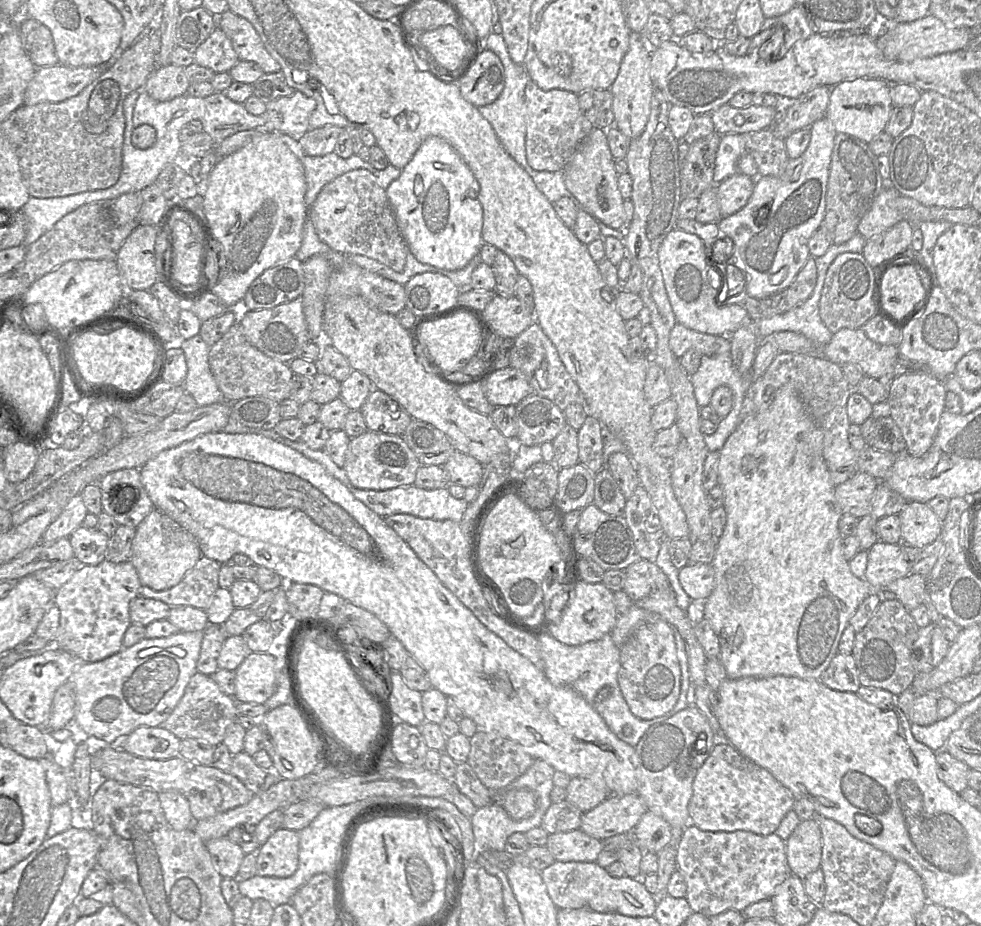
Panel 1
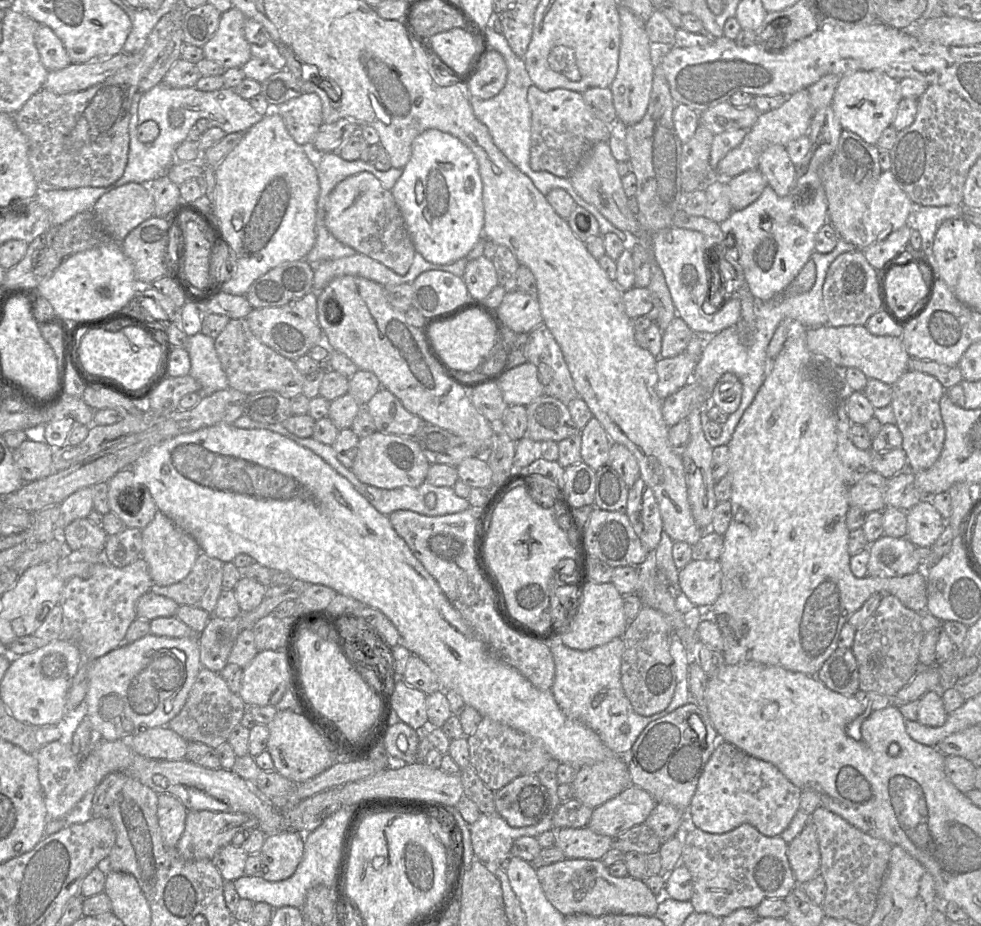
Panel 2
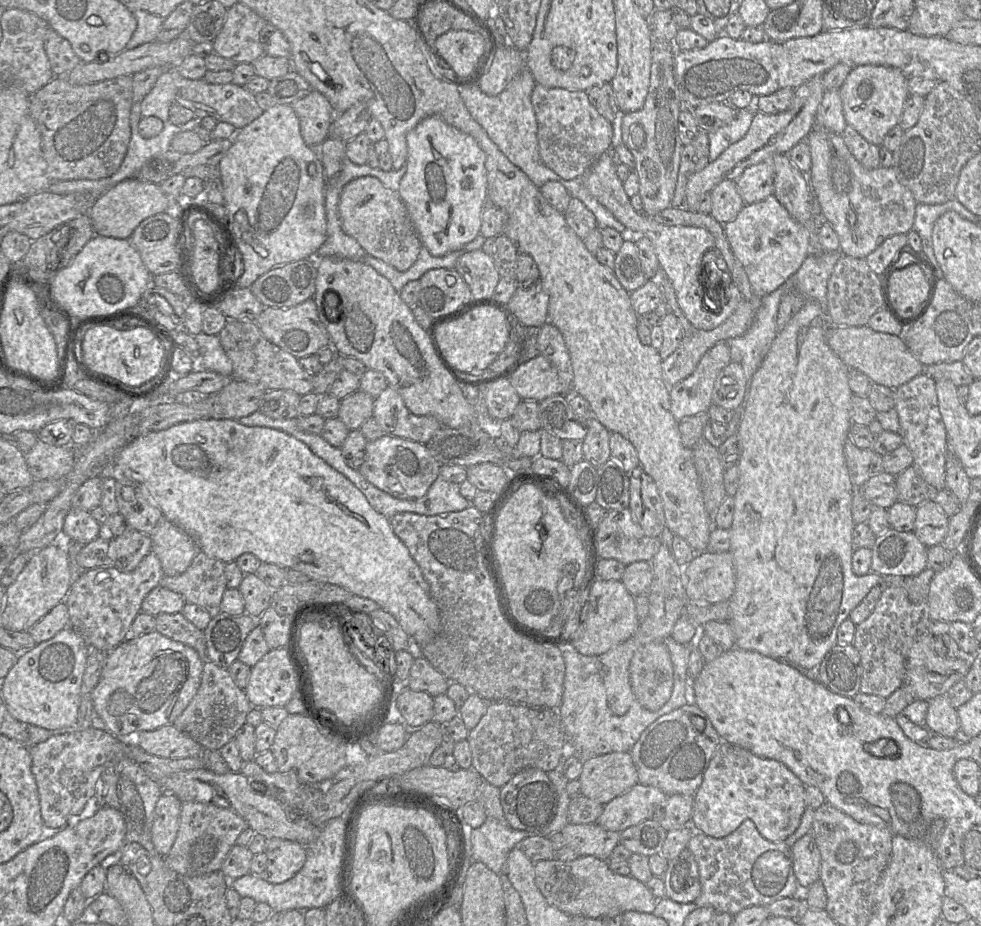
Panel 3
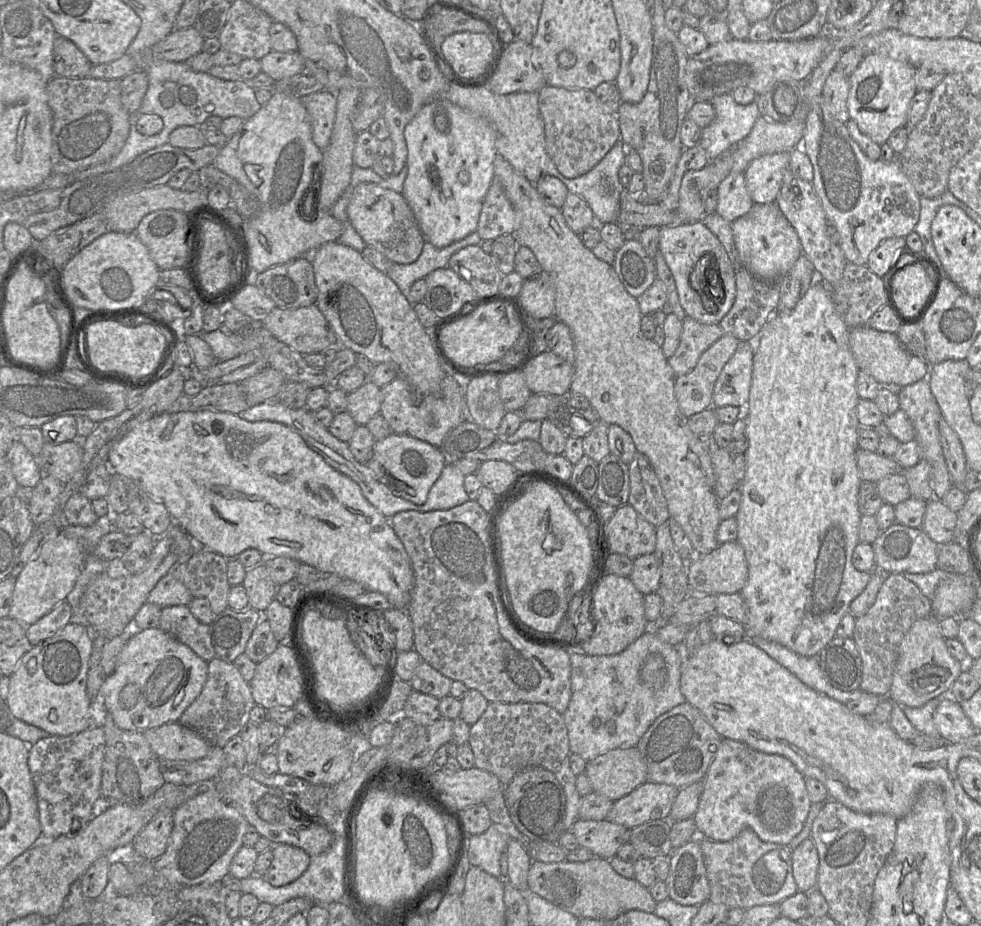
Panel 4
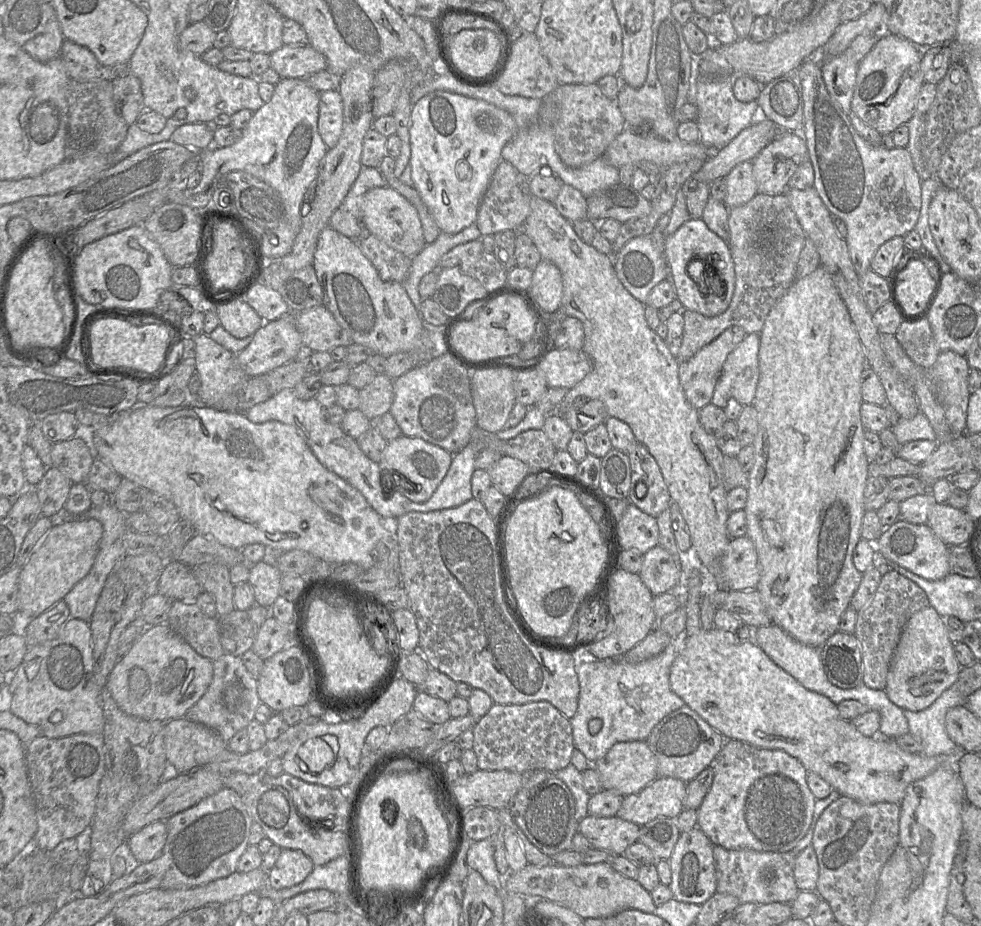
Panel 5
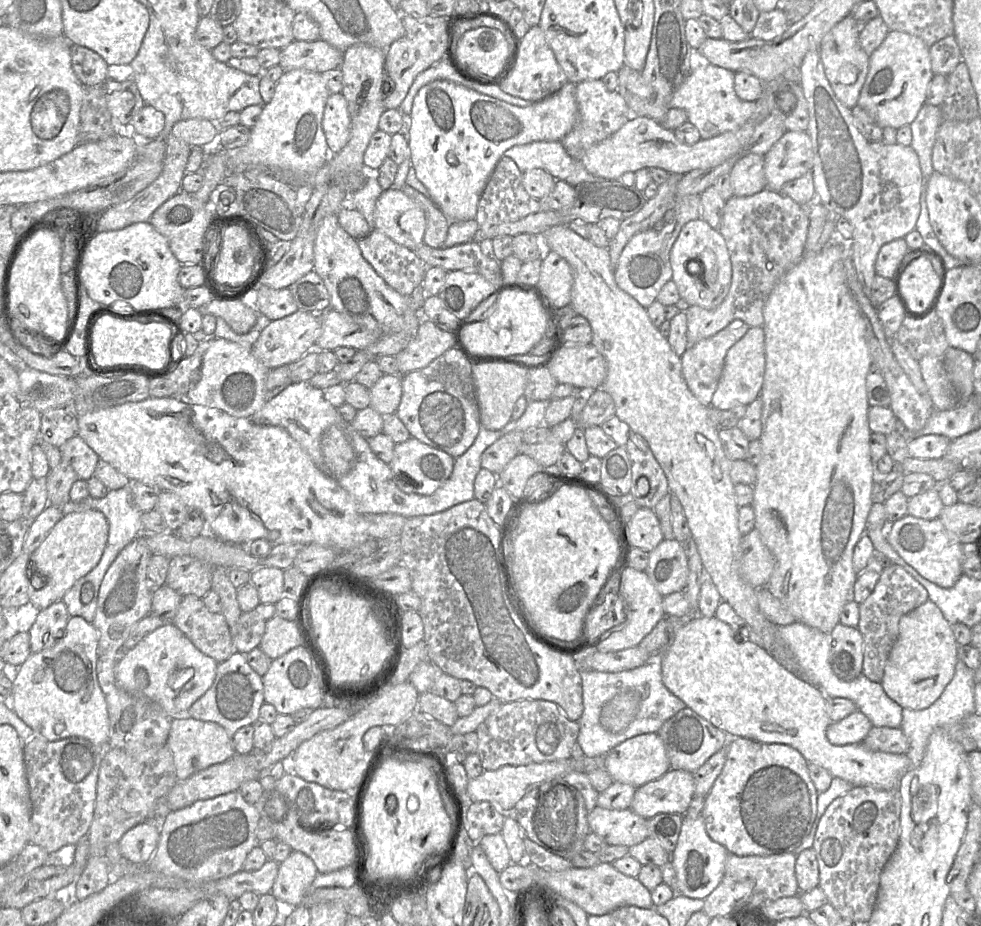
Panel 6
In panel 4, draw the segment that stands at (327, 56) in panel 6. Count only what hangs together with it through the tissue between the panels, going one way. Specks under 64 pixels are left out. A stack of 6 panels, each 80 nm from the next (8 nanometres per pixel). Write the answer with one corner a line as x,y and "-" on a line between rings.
270,51
260,59
260,63
262,72
275,81
302,74
305,70
304,59
298,51

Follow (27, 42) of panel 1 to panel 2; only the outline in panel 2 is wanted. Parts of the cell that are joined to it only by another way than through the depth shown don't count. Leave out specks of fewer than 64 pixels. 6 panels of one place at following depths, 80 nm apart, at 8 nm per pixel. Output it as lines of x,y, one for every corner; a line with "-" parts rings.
39,25
34,39
41,62
48,71
61,70
72,63
63,42
48,26

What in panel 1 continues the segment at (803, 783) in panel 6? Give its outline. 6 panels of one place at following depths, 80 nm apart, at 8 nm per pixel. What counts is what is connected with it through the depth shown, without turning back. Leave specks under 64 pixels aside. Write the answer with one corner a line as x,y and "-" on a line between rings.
719,741
698,770
688,804
690,823
704,831
736,830
769,835
776,831
795,802
793,793
767,769
742,755
728,741

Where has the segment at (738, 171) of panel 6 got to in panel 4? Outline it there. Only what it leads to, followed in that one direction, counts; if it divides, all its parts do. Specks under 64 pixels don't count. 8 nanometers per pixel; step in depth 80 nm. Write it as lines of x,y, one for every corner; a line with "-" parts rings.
743,172
728,175
717,187
717,192
718,204
715,212
730,223
746,214
754,204

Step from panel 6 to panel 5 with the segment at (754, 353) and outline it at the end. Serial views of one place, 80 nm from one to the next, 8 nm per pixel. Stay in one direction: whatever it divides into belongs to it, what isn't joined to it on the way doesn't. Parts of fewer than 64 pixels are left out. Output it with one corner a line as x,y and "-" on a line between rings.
750,333
731,351
722,367
711,403
725,408
734,399
743,406
752,404
759,379
760,334

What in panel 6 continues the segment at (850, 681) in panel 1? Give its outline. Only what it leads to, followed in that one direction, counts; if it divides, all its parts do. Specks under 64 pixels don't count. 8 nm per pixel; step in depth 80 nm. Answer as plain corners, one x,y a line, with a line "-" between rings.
840,622
830,633
829,663
835,676
852,681
862,674
863,638
857,627

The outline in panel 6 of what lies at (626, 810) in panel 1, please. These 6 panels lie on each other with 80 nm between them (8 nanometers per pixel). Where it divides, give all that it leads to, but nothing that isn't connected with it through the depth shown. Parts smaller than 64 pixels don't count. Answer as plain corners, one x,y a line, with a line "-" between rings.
670,769
660,778
636,788
629,809
645,819
660,813
684,815
694,790
693,773

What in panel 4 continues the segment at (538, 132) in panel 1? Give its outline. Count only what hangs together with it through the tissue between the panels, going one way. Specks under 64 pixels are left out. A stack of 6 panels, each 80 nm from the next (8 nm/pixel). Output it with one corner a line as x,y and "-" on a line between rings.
545,85
538,94
546,151
564,177
572,179
587,173
620,140
618,111
607,112
593,90

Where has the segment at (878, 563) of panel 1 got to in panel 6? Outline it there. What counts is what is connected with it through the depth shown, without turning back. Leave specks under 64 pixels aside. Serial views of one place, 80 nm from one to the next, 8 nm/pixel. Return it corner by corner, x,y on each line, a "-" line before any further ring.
906,514
894,523
887,524
886,538
907,564
941,588
951,588
963,574
964,546
945,529
939,518
926,520

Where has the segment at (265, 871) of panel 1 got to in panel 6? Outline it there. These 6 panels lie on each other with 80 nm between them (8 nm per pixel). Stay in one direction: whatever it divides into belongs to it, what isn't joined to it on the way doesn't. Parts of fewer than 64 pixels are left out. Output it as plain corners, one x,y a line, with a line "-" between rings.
293,850
279,864
271,894
276,900
297,907
304,902
307,894
311,891
311,884
317,874
317,868
312,859
300,851

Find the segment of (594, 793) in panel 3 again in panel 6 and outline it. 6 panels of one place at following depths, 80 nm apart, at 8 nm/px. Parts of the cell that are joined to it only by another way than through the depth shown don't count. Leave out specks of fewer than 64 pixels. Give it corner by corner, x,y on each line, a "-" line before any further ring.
647,733
612,748
604,756
604,768
614,782
638,788
660,778
671,766
659,735

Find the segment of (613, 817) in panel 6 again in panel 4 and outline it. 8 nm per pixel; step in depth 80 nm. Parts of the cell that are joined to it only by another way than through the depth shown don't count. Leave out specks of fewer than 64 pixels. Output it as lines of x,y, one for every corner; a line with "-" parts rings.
578,819
568,831
575,835
579,846
589,849
594,857
605,859
616,856
618,849
629,842
630,837
630,829
607,819

